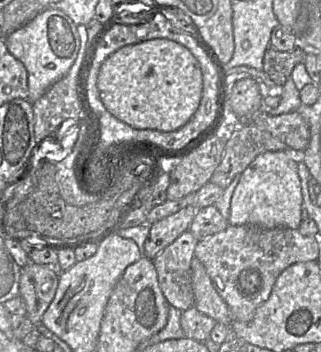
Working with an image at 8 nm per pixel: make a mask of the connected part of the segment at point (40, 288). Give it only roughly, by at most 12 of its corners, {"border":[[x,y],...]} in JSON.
{"border":[[29,261],[22,267],[19,293],[27,316],[42,324],[59,275]]}

